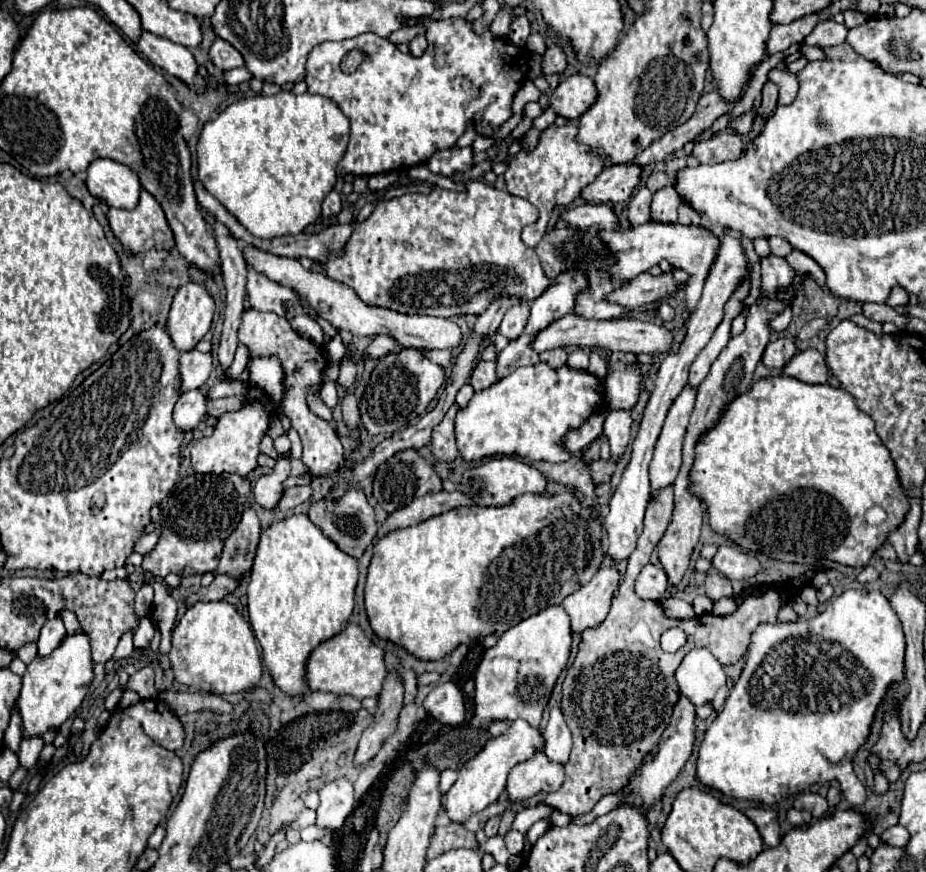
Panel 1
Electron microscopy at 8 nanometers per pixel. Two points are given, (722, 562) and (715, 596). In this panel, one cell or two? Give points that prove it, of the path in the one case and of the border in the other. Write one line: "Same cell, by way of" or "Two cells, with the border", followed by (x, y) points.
Two cells, with the border (712, 569), (715, 569), (719, 574), (722, 574), (723, 576), (725, 576), (725, 578), (729, 578), (729, 580), (732, 580), (734, 583)

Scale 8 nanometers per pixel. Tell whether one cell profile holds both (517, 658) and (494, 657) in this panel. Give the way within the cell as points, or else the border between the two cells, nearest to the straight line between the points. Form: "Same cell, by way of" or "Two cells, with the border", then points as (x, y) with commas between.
Same cell, by way of (505, 652)

